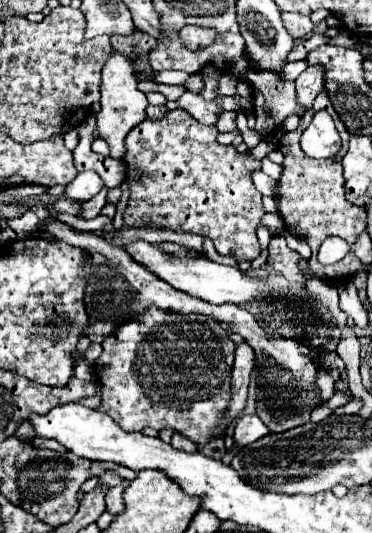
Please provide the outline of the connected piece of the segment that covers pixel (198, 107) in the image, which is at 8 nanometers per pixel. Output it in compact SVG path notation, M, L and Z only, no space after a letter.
M184 92L178 100L180 108L184 108L186 112L190 112L198 122L204 124L216 124L216 118L222 112L222 106L216 100L204 100L200 94L192 94L192 92Z

